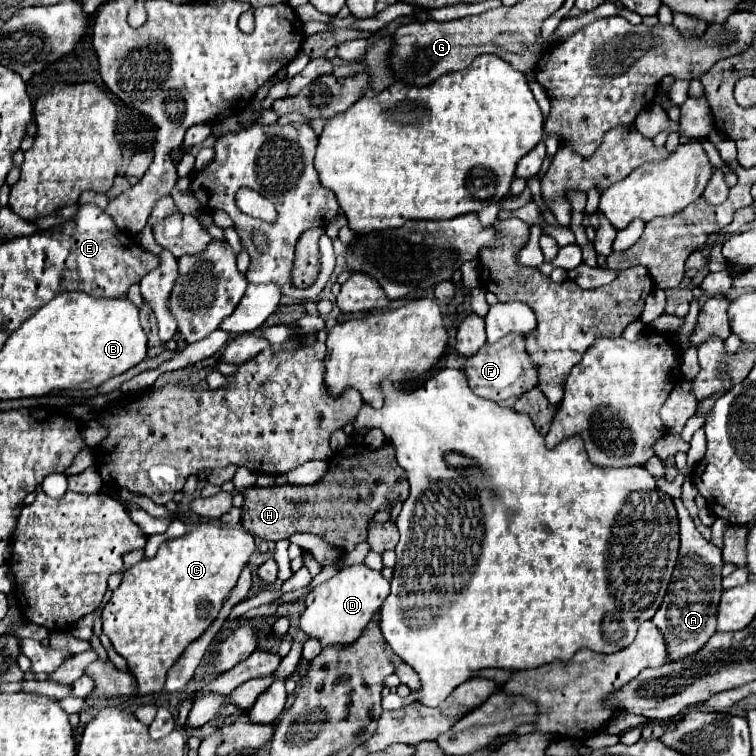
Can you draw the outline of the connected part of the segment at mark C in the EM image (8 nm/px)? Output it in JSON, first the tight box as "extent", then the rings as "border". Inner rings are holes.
{"extent":[103,521,255,693],"border":[[[195,521],[189,531],[171,541],[163,541],[159,551],[151,559],[135,563],[123,573],[121,585],[113,591],[109,603],[103,609],[103,633],[111,639],[113,649],[129,663],[131,673],[139,683],[139,693],[155,693],[165,685],[165,675],[185,647],[195,641],[219,615],[225,595],[237,585],[243,565],[255,551],[255,537],[245,529],[229,531],[217,521]]]}

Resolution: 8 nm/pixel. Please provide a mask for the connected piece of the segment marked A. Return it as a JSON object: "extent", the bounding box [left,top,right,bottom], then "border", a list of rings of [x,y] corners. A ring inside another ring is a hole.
{"extent":[651,499,723,659],"border":[[[673,499],[673,503],[679,517],[681,547],[665,599],[651,621],[661,629],[661,633],[667,639],[669,659],[681,659],[685,655],[699,651],[707,643],[707,639],[715,633],[715,611],[721,597],[723,559],[721,559],[721,549],[711,541],[705,541],[703,535],[697,531],[683,501]]]}

